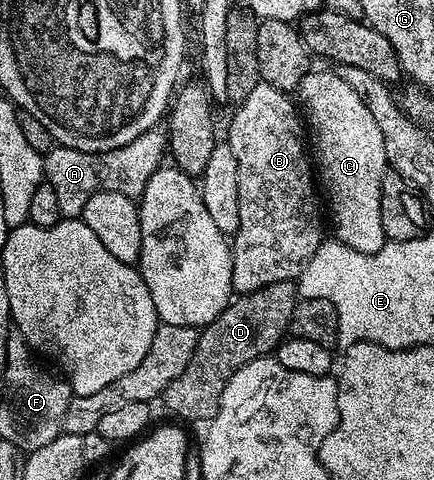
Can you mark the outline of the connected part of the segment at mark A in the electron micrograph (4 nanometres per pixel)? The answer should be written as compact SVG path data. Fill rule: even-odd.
M160 128L147 130L142 136L138 136L138 140L101 154L91 154L56 144L44 155L44 176L50 188L54 188L54 193L58 196L61 215L64 218L80 218L86 208L86 200L90 200L90 196L98 192L122 192L122 196L133 200L139 199L146 188L146 180L150 180L150 176L154 176L154 172L165 165L167 148L168 135Z

